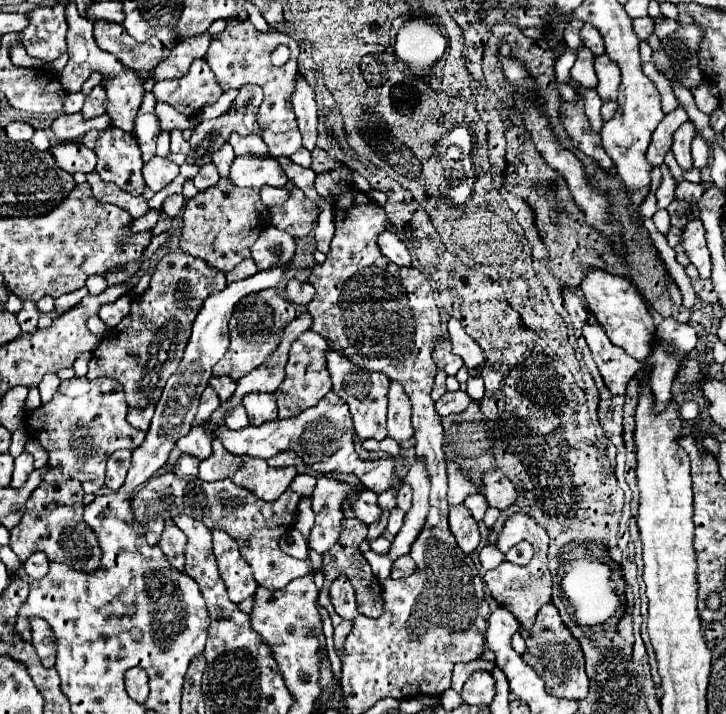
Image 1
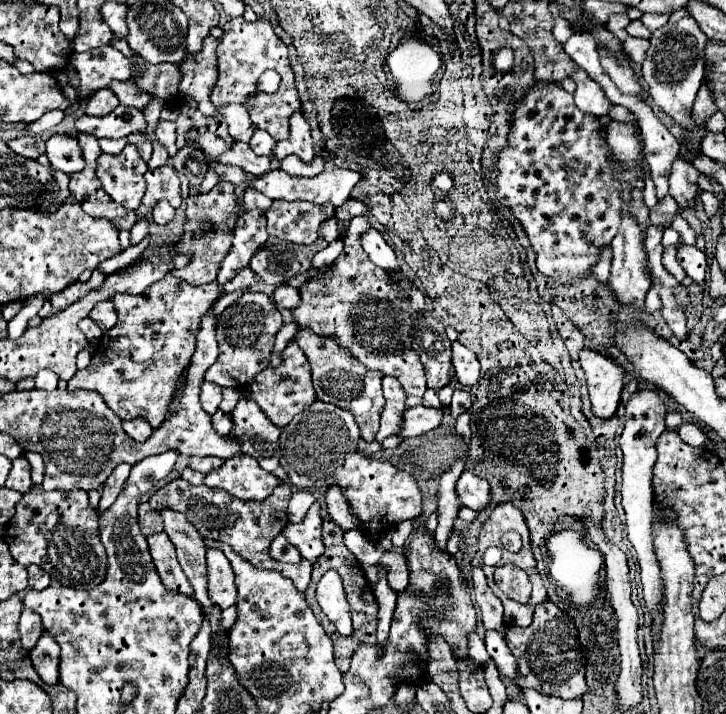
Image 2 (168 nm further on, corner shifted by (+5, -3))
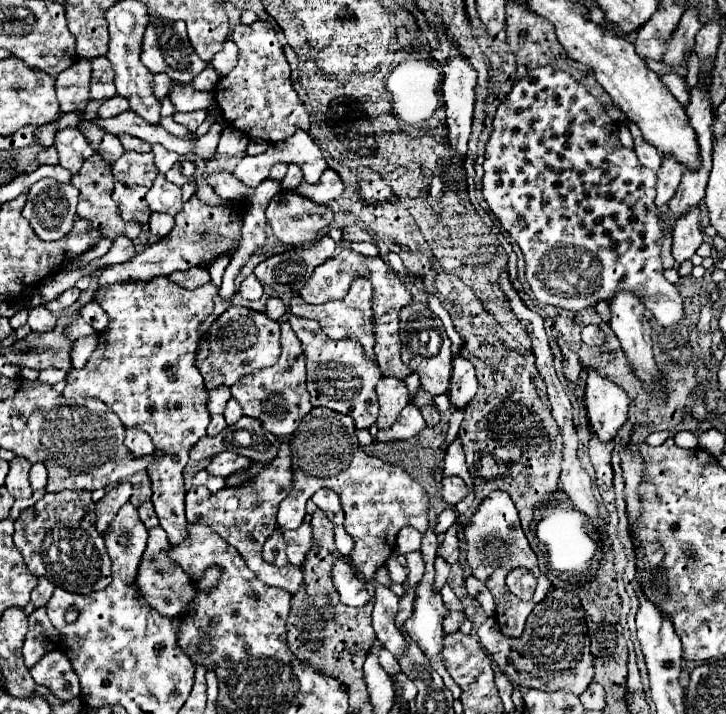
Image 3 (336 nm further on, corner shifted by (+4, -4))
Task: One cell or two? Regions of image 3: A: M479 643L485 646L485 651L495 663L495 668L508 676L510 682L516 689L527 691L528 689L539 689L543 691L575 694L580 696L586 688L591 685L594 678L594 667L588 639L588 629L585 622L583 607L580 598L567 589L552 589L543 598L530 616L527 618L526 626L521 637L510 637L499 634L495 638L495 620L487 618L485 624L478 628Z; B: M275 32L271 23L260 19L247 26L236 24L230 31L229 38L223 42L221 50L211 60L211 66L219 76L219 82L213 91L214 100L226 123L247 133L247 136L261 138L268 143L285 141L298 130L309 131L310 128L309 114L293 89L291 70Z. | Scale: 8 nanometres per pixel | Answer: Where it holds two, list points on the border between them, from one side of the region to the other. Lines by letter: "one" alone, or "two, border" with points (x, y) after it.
A: one
B: two, border (228, 38), (236, 45), (236, 60), (232, 68), (225, 75), (219, 77)

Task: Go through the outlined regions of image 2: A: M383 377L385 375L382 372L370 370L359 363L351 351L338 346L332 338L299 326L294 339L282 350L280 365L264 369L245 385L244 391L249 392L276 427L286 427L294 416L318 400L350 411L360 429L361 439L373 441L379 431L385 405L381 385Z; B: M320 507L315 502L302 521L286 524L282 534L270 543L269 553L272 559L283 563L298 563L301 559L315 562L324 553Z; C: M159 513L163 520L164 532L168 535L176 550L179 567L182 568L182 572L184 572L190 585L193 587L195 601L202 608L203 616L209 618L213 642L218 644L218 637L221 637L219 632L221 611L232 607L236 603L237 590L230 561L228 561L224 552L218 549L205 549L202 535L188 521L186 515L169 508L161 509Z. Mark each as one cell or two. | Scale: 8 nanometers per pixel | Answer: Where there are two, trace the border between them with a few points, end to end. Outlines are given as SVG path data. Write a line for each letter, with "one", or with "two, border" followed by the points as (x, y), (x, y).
A: two, border (293, 339), (309, 364), (311, 383), (317, 399)
B: two, border (280, 534), (295, 548), (301, 558)
C: two, border (207, 550), (205, 552), (207, 594), (210, 601), (221, 610)

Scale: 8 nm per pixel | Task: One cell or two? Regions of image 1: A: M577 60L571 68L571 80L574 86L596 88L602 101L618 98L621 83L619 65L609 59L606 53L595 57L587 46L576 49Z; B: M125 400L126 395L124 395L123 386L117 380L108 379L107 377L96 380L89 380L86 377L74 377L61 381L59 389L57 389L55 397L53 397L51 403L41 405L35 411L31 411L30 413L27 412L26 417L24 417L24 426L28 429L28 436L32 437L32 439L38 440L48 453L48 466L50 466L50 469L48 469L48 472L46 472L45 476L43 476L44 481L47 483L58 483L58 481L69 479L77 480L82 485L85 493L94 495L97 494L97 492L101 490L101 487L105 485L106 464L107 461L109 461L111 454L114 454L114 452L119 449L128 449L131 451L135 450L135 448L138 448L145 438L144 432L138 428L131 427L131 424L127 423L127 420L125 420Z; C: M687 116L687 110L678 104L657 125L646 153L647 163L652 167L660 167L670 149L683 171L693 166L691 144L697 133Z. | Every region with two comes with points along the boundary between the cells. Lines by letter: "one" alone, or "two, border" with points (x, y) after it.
A: two, border (595, 57), (593, 68), (597, 78), (596, 87)
B: one
C: two, border (687, 120), (673, 133), (672, 148)

